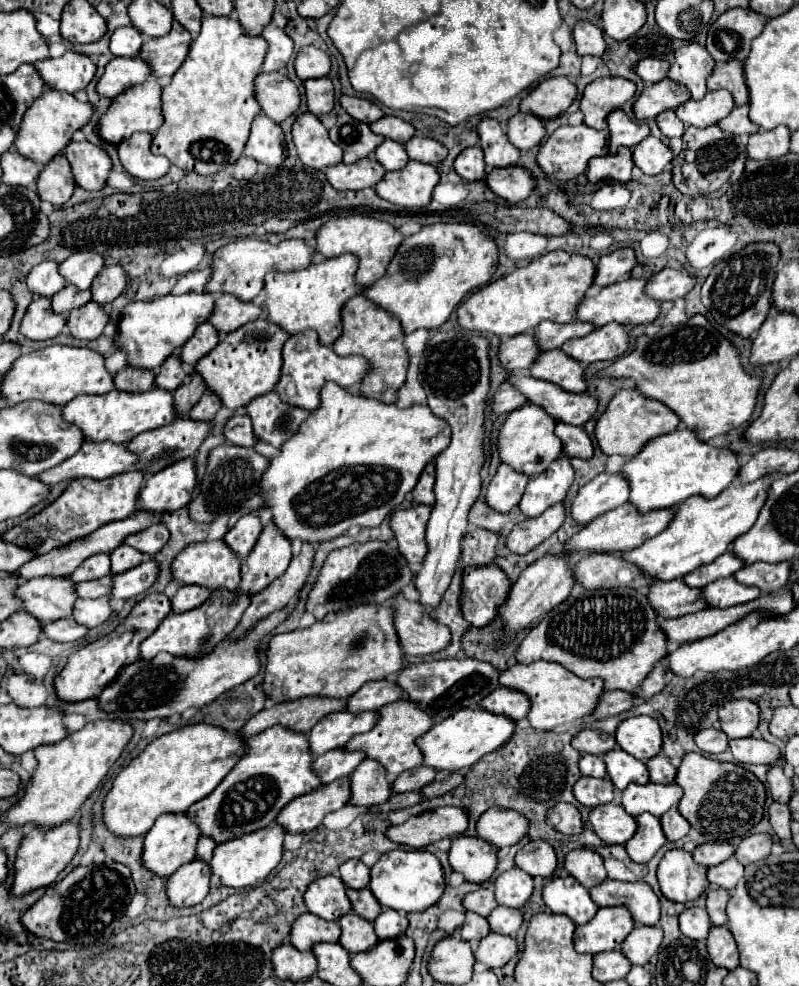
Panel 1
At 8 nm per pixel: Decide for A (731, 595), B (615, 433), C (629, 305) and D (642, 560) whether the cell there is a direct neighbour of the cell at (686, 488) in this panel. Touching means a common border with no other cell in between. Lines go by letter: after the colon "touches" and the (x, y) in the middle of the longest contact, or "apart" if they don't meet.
A: apart
B: touches (653, 439)
C: apart
D: touches (705, 495)

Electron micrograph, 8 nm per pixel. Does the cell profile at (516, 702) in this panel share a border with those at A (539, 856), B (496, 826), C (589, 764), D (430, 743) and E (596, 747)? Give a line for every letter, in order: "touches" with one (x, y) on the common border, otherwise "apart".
A: apart
B: apart
C: apart
D: touches (497, 714)
E: apart

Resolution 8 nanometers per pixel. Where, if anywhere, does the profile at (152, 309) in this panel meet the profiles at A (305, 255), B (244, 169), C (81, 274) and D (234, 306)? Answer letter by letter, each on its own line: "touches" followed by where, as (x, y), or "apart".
A: touches (210, 293)
B: apart
C: apart
D: touches (213, 308)

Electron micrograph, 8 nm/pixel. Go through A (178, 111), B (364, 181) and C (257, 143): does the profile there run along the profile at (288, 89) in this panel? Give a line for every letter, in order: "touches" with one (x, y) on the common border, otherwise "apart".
A: touches (253, 92)
B: apart
C: touches (269, 117)

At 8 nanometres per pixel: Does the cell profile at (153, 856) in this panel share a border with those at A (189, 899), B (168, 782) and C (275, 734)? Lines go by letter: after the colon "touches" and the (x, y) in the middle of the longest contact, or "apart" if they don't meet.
A: touches (182, 865)
B: touches (161, 815)
C: touches (194, 822)

